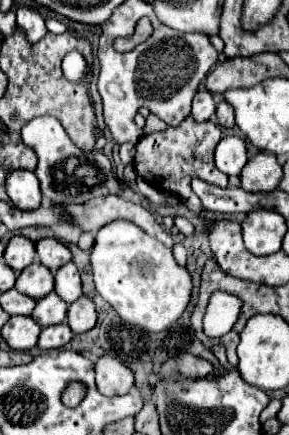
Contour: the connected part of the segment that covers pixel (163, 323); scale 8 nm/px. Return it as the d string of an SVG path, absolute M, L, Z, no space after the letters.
M113 220L97 232L91 248L91 268L97 292L115 308L115 312L125 322L149 332L169 328L189 304L193 288L189 272L175 262L169 248L127 220Z

